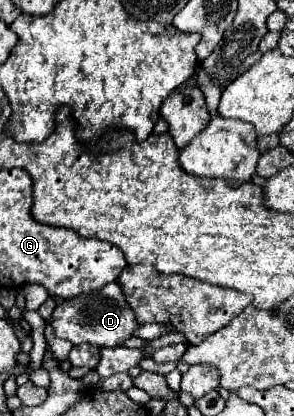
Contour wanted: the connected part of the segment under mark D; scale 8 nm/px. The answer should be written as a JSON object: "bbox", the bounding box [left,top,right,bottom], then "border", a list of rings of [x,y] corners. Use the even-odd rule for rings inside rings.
{"bbox":[51,283,139,347],"border":[[[109,283],[107,287],[103,287],[103,291],[97,291],[95,295],[79,295],[71,301],[59,303],[53,311],[51,325],[57,337],[71,341],[73,345],[91,343],[97,347],[119,347],[139,327],[139,323],[135,321],[135,313],[123,301],[123,291],[117,283]]]}

